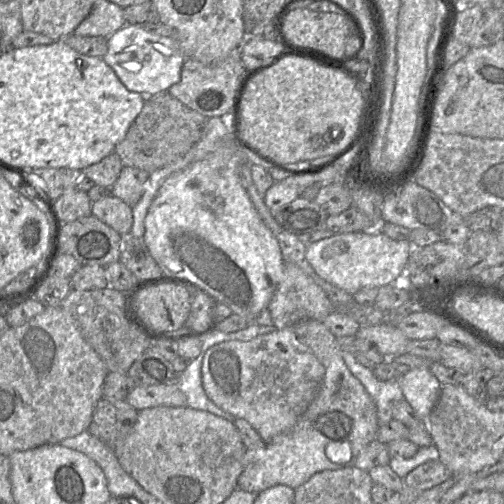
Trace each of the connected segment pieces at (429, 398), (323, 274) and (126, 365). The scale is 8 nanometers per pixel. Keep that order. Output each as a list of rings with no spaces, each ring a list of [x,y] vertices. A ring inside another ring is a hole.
[[[416,368],[401,378],[404,400],[419,418],[426,419],[435,407],[442,385],[428,368]]]
[[[369,230],[335,234],[311,243],[307,245],[306,259],[321,278],[353,295],[364,288],[379,288],[401,282],[405,277],[406,264],[412,250],[409,240],[393,240],[380,231]]]
[[[109,286],[93,290],[71,289],[59,306],[76,321],[83,338],[103,360],[108,372],[126,373],[147,348],[143,333],[123,315],[121,291]]]

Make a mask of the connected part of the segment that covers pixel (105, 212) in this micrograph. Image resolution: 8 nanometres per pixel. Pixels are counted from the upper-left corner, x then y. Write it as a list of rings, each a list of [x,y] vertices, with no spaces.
[[[109,195],[93,202],[91,214],[113,228],[120,235],[128,236],[130,234],[133,224],[132,207],[121,199]]]

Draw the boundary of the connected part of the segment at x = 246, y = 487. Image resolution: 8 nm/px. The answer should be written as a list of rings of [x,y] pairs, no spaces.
[[[305,320],[293,326],[293,330],[299,341],[305,344],[324,366],[324,378],[316,397],[291,430],[260,447],[246,449],[243,456],[244,469],[237,481],[237,488],[246,492],[259,494],[276,485],[286,485],[294,490],[315,473],[353,466],[360,452],[376,439],[379,428],[376,405],[361,382],[346,366],[339,339],[327,329],[323,321]]]

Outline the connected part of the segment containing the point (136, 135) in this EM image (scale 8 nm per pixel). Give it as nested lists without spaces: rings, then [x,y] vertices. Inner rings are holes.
[[[168,91],[146,96],[141,112],[130,125],[124,139],[116,145],[114,152],[120,157],[123,167],[134,167],[152,173],[182,158],[194,147],[205,135],[207,120],[205,116],[172,97]]]

